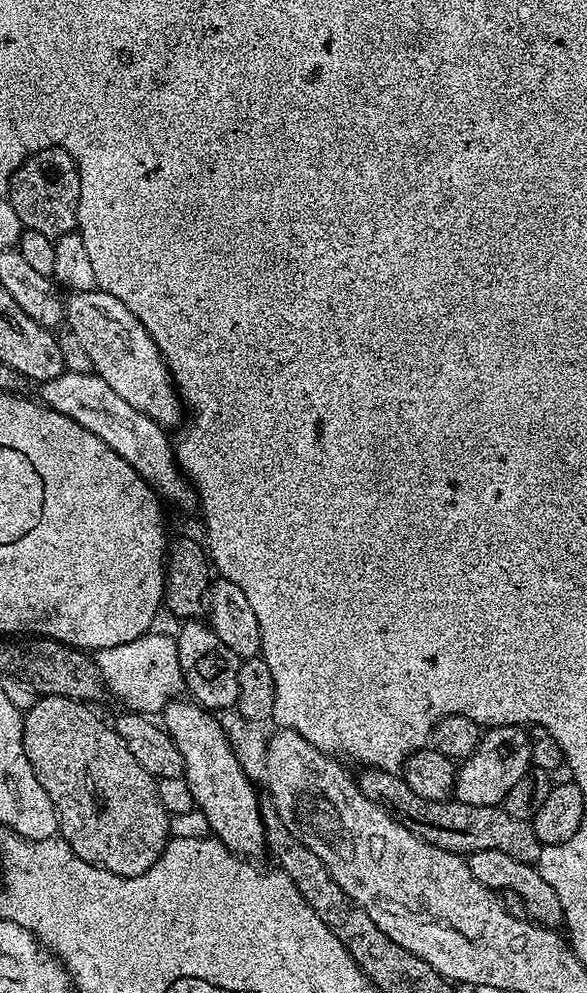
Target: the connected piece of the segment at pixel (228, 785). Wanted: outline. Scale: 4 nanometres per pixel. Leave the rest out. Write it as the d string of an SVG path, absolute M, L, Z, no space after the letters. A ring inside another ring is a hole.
M196 702L175 703L172 712L172 741L183 758L184 777L195 807L206 818L209 831L220 839L230 852L249 859L250 842L259 841L264 824L261 822L259 793L244 766L244 748L236 748L229 740L219 719Z

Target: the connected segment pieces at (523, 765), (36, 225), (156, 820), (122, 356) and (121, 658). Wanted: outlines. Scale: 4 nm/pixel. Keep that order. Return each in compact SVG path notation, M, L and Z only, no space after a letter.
M523 727L489 728L481 735L473 753L456 769L455 799L470 806L503 805L506 794L518 783L518 778L533 767L532 740Z
M40 152L32 164L27 163L18 170L16 188L7 190L7 199L16 196L18 218L22 218L25 229L38 231L51 238L59 238L68 232L77 231L76 215L80 201L80 182L76 179L76 168L64 152Z
M40 696L32 709L24 712L24 745L26 758L42 782L42 790L50 794L56 817L60 823L59 835L82 858L82 862L105 868L119 876L140 876L164 853L169 842L170 817L162 806L155 776L138 763L138 758L126 750L126 742L115 727L103 724L87 703L72 700L68 696Z
M99 290L71 293L66 300L66 328L72 331L72 336L80 343L81 350L88 355L88 360L92 363L91 371L101 376L106 386L110 386L110 390L115 390L125 402L130 402L134 410L146 414L165 430L172 430L184 414L186 416L181 393L173 381L167 361L164 360L163 354L156 345L156 339L149 334L142 321L122 301L114 298L114 294Z
M153 630L144 636L134 638L134 642L122 642L120 646L110 646L109 648L99 649L94 656L98 666L98 674L104 680L104 687L109 693L113 692L118 699L124 703L125 709L133 712L143 712L145 714L157 714L164 707L177 699L179 692L185 691L181 663L178 660L178 646L171 635L169 637L164 632Z

